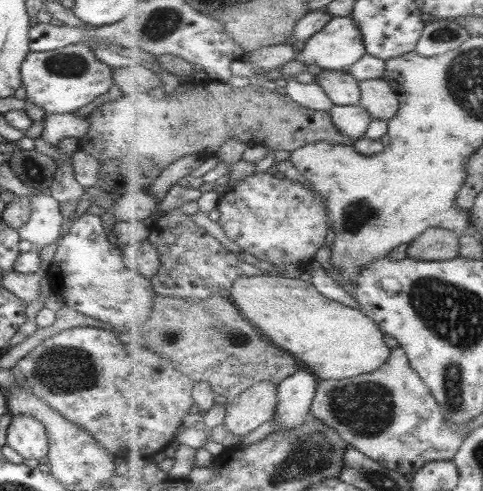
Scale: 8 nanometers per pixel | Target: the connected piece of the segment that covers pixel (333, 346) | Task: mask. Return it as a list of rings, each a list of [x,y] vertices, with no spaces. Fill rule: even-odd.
[[[263,274],[255,276],[241,275],[234,280],[230,289],[232,302],[256,327],[260,327],[265,335],[276,345],[295,353],[302,363],[319,379],[348,380],[352,377],[380,370],[388,361],[392,350],[384,341],[385,331],[360,308],[352,308],[338,301],[324,297],[305,276],[288,278]]]

